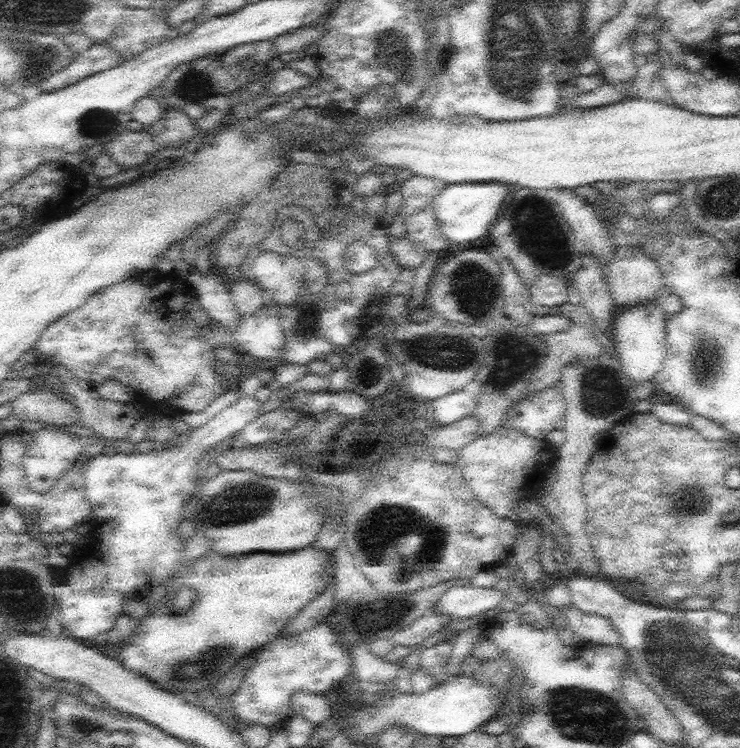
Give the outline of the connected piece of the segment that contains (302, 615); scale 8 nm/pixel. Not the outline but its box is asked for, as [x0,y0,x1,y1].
[279,580,335,636]

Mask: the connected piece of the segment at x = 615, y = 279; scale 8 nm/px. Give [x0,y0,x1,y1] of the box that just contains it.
[605,246,665,310]

